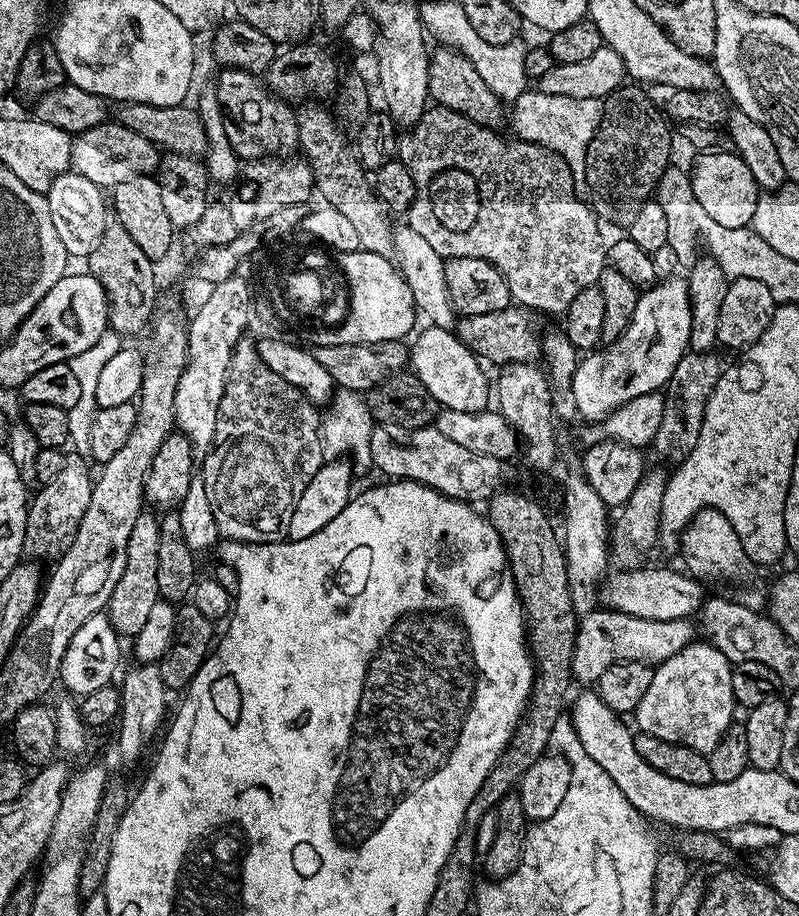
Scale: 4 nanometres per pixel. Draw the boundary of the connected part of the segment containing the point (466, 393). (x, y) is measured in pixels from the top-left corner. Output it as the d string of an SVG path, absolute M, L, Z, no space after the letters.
M433 325L426 327L411 343L409 349L409 365L413 375L417 376L430 395L436 400L437 405L443 409L461 410L462 413L476 413L487 409L488 392L490 396L490 386L488 390L488 380L481 372L481 361L476 354L469 351L465 344L460 340L455 331L440 329Z

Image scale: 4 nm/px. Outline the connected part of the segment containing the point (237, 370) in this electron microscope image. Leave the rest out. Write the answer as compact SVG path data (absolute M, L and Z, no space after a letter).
M241 338L230 358L230 370L224 383L222 402L218 406L218 422L212 445L202 456L206 498L210 498L214 522L220 527L221 537L244 540L248 544L270 544L287 537L290 516L298 498L302 497L311 478L326 460L322 416L316 412L319 412L317 405L261 362L255 343Z

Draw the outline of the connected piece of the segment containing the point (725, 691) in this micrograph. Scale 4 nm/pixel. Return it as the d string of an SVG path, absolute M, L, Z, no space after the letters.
M693 642L687 644L674 658L666 658L666 662L652 668L650 687L634 711L635 727L646 734L654 734L654 738L666 738L666 742L685 744L691 748L699 748L707 754L714 750L716 743L724 737L726 730L734 722L732 711L737 711L738 705L734 698L734 686L730 686L732 666L726 657L718 651L711 642Z

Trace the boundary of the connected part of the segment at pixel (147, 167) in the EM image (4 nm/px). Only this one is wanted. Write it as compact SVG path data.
M105 122L79 133L72 141L71 171L90 178L99 188L111 190L135 176L147 176L158 168L158 148L119 122Z

